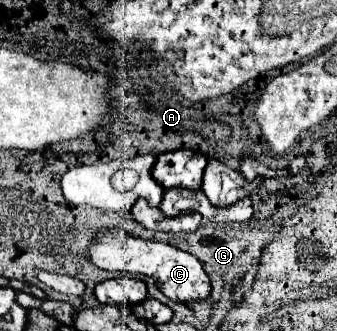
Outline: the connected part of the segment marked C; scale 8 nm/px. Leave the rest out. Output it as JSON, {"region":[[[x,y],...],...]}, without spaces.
{"region":[[[101,231],[97,241],[91,245],[89,257],[97,267],[107,271],[143,273],[153,277],[157,287],[163,291],[163,295],[179,303],[193,303],[193,301],[207,299],[211,295],[211,281],[207,273],[203,271],[201,263],[197,261],[197,257],[167,243],[143,241],[123,231]]]}

